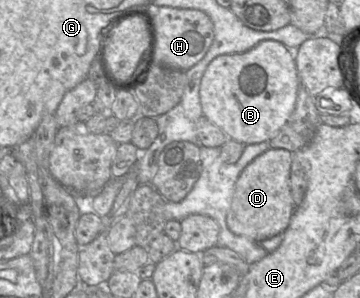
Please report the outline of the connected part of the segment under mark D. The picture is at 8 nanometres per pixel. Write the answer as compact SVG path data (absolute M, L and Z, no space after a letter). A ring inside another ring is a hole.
M269 148L242 170L235 183L234 194L226 216L227 227L232 233L261 243L286 230L294 211L290 190L291 161L290 151Z

